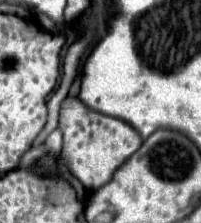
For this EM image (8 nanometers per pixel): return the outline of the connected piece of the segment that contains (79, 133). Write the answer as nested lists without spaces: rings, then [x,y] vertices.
[[[66,97],[62,101],[58,129],[64,135],[62,157],[86,191],[94,191],[108,183],[112,179],[112,173],[142,145],[140,135],[128,123],[88,109],[78,97]]]

